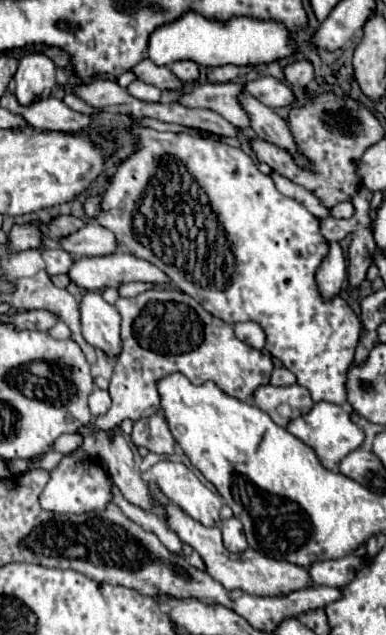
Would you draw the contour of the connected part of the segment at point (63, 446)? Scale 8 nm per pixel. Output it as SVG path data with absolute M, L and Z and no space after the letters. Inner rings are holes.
M69 433L69 435L61 435L55 441L53 449L59 451L59 453L63 453L63 455L67 455L67 453L73 453L75 449L79 449L81 443L83 443L83 435L81 433Z

